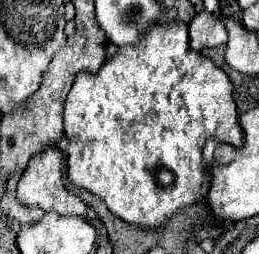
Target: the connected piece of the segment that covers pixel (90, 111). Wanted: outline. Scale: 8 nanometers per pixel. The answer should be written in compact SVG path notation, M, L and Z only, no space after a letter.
M185 22L155 24L143 34L139 46L119 48L97 74L81 72L65 98L63 122L69 140L67 176L71 184L103 198L115 216L143 228L165 224L167 220L155 220L155 216L169 218L207 194L209 186L203 186L209 178L209 166L203 160L207 138L217 138L235 148L243 146L233 84L207 56L189 50Z

